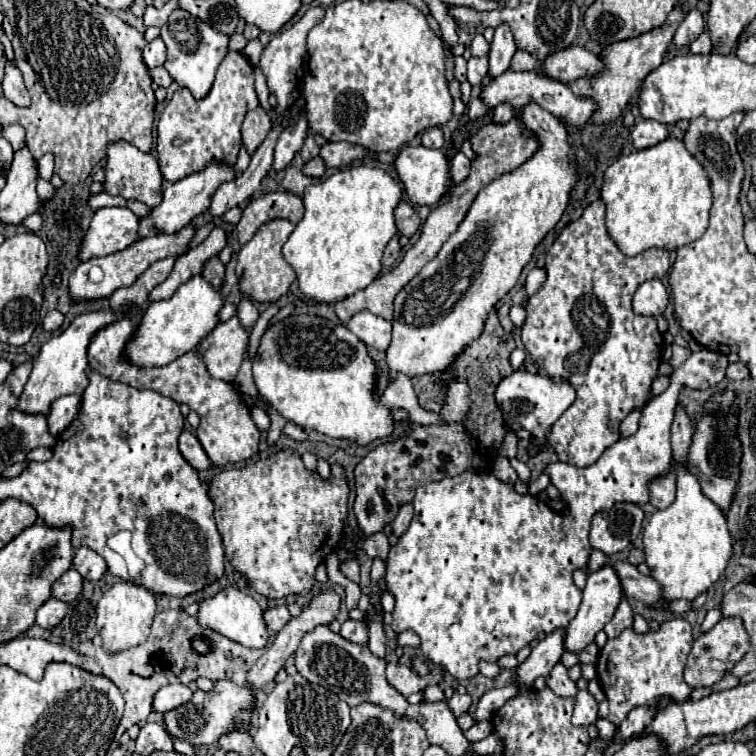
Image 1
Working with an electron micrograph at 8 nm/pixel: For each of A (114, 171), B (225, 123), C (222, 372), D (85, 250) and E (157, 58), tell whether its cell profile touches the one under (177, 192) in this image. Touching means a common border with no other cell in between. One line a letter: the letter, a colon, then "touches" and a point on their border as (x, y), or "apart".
A: touches (160, 199)
B: touches (201, 170)
C: apart
D: touches (137, 229)
E: apart

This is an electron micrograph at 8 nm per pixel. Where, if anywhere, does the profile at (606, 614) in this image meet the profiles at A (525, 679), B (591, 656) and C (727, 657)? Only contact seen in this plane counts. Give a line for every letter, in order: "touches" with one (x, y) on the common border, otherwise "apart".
A: touches (563, 639)
B: touches (585, 646)
C: apart

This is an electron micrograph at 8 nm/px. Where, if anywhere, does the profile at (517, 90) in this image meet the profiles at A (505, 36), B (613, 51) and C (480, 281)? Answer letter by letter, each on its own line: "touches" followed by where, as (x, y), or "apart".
A: touches (501, 74)
B: touches (587, 97)
C: touches (544, 109)

